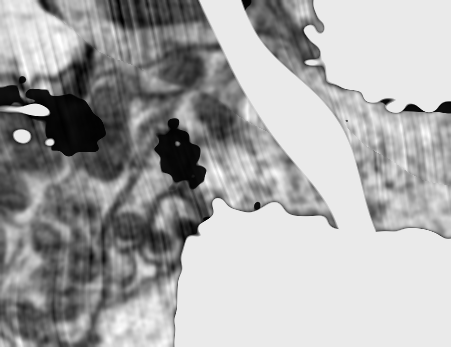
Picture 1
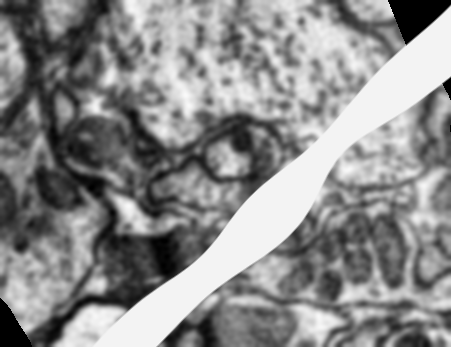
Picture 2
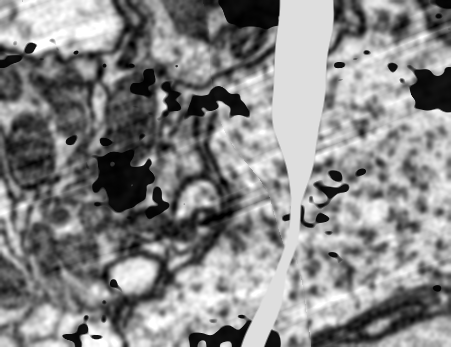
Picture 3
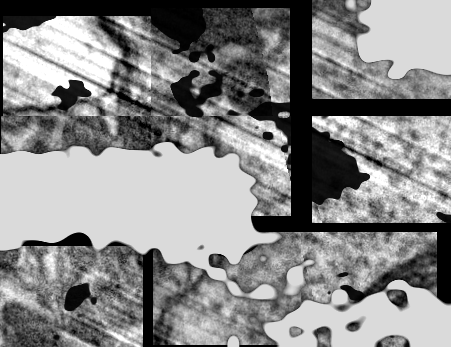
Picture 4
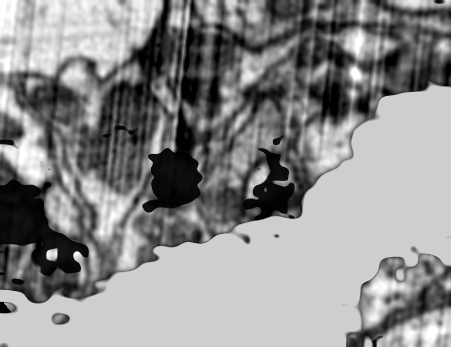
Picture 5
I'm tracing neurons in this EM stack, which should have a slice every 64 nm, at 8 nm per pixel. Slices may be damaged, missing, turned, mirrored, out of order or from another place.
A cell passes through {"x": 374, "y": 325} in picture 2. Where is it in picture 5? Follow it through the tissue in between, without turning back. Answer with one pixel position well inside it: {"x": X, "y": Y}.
{"x": 63, "y": 214}

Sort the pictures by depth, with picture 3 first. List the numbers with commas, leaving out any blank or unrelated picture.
3, 4, 1, 2, 5

